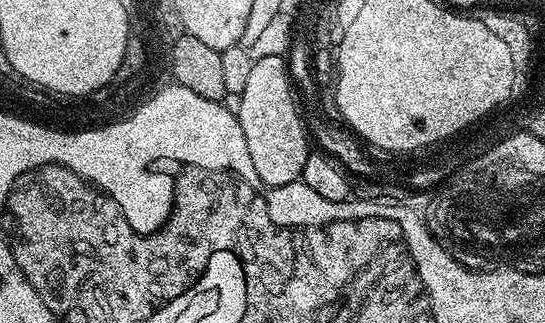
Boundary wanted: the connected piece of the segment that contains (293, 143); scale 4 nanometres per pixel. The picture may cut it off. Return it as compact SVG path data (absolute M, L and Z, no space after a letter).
M269 55L269 59L257 59L253 63L253 72L249 74L245 91L241 93L238 119L245 135L249 159L253 159L253 171L257 171L269 187L296 184L303 176L309 152L309 130L297 104L288 62L283 57Z

